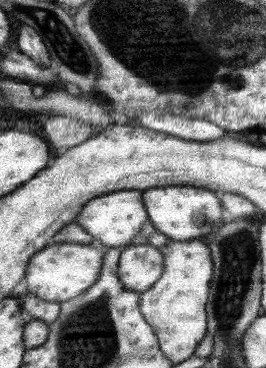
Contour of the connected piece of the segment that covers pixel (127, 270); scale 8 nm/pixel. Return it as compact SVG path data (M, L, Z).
M150 244L129 245L119 261L122 285L135 295L152 288L165 271L165 255Z

